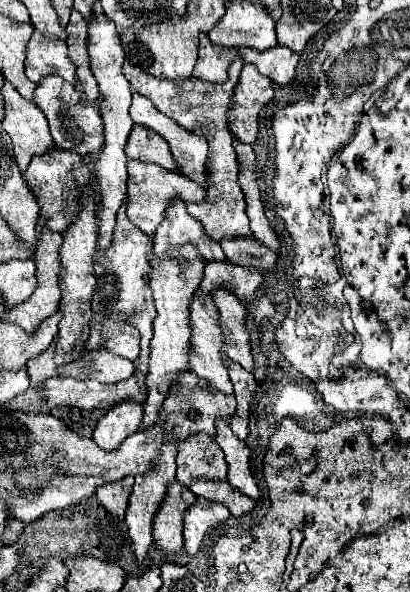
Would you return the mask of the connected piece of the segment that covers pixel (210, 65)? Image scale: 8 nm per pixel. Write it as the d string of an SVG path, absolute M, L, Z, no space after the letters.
M207 35L199 39L199 59L195 65L195 77L209 81L209 83L223 83L227 79L229 65L239 57L239 51L221 51L221 47L215 47Z

